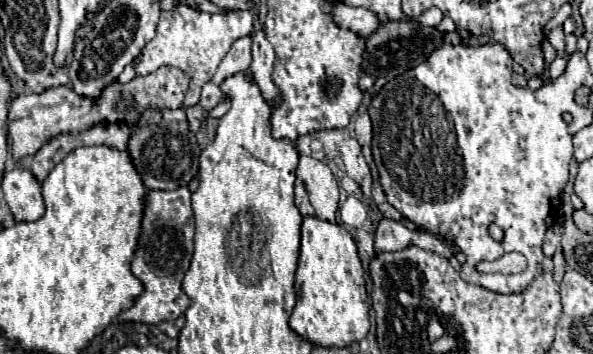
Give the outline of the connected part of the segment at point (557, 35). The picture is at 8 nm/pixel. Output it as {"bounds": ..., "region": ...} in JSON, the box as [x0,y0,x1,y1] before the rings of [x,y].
{"bounds":[548,27,564,53],"region":[[[562,27],[552,29],[550,35],[548,35],[548,41],[556,47],[558,53],[564,53],[564,31],[562,31]]]}

